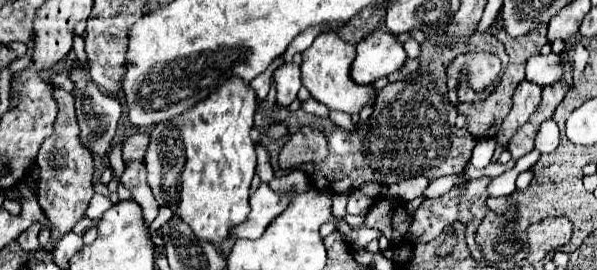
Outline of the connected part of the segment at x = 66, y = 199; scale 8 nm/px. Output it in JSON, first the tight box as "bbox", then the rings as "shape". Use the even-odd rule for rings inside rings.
{"bbox":[36,89,94,243],"shape":[[[54,89],[52,97],[58,105],[58,117],[54,123],[54,133],[42,143],[36,165],[40,169],[40,181],[38,181],[38,205],[50,219],[54,231],[52,231],[52,243],[60,239],[62,233],[72,231],[72,227],[84,217],[84,211],[94,195],[92,177],[94,177],[94,161],[90,151],[80,143],[78,139],[78,125],[74,115],[74,97],[64,89]]]}

